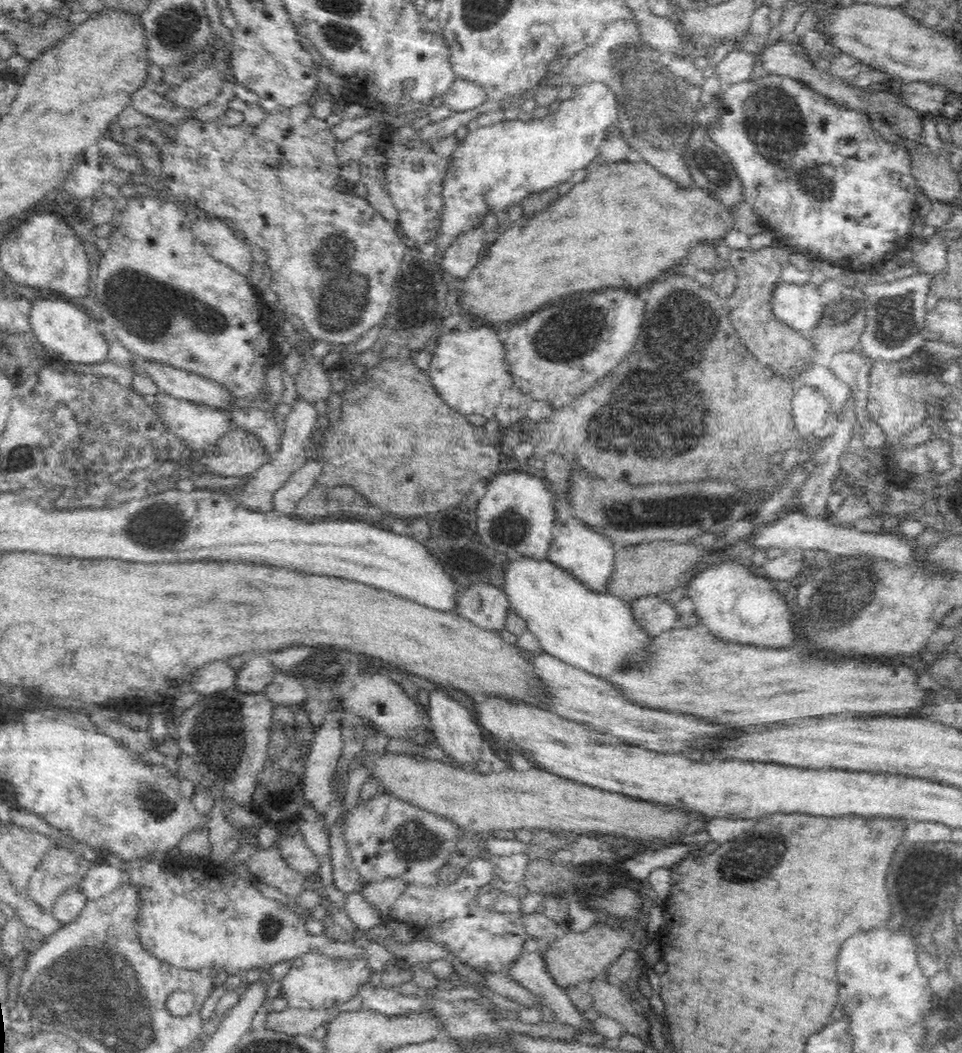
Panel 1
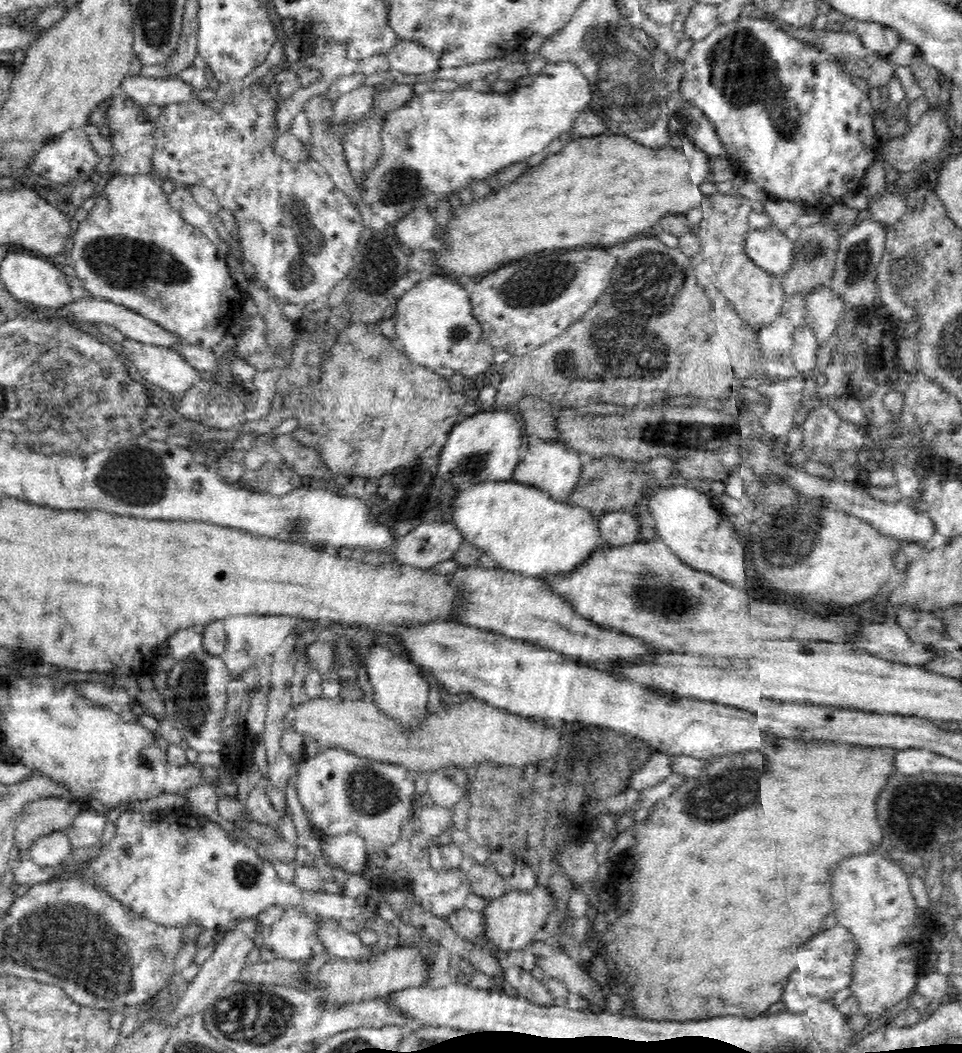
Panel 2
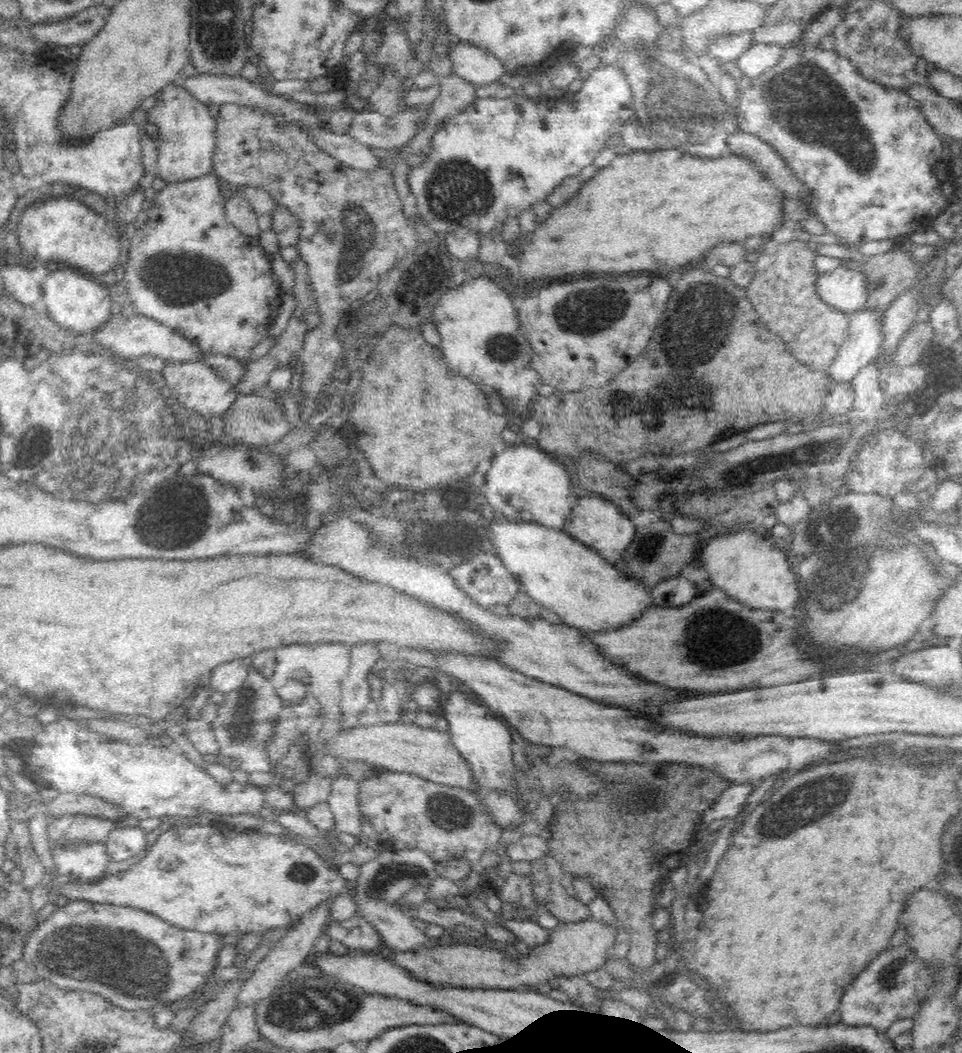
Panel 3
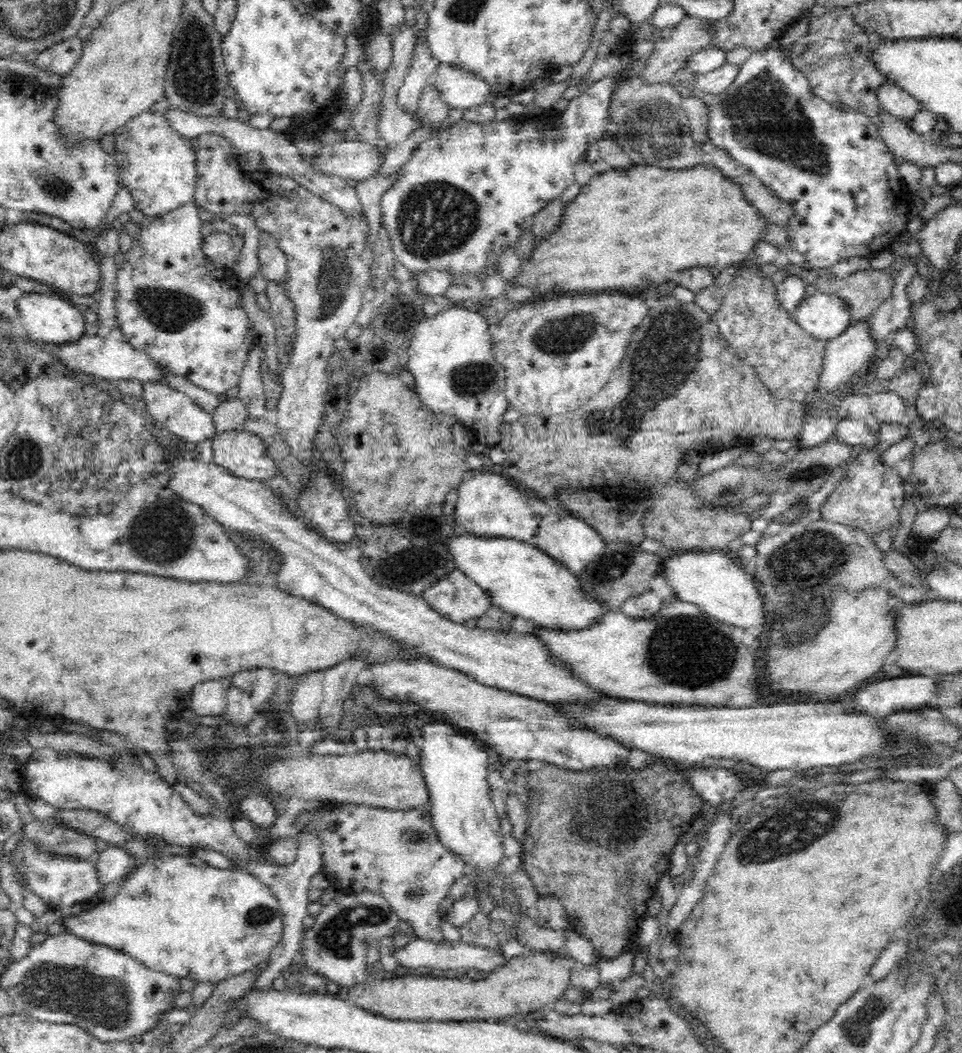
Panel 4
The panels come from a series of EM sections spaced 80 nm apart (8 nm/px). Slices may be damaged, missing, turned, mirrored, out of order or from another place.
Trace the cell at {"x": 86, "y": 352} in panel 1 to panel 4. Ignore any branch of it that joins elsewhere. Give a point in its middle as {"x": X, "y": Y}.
{"x": 49, "y": 320}

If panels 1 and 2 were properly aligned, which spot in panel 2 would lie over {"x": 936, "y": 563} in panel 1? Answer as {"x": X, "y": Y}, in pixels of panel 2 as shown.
{"x": 894, "y": 512}

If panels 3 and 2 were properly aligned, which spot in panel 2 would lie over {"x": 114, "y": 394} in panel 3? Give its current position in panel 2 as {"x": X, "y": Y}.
{"x": 69, "y": 357}

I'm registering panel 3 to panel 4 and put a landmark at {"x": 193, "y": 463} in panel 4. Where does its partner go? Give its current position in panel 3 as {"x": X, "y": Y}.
{"x": 207, "y": 437}

